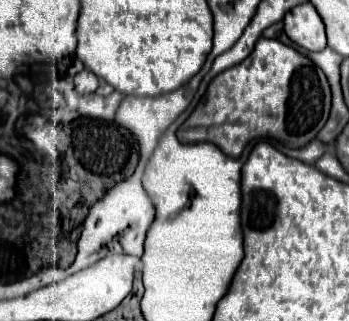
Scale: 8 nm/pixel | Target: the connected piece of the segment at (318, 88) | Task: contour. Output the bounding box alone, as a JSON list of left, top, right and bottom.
[176,37,330,157]

